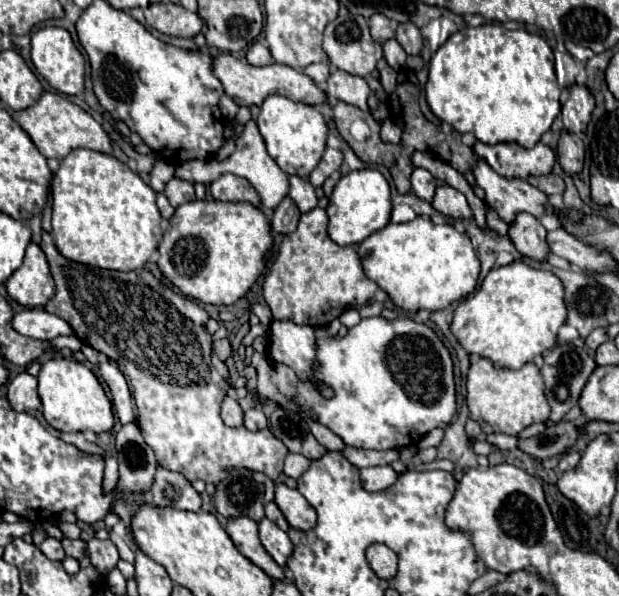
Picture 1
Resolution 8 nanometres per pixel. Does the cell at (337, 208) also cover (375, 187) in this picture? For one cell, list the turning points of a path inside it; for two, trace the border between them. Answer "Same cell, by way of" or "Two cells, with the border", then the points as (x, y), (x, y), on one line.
Same cell, by way of (353, 193)

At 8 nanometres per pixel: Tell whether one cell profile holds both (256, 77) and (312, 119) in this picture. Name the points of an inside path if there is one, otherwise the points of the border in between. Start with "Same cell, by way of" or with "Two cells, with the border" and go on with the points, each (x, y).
Two cells, with the border (260, 107), (262, 102), (272, 94), (281, 94), (296, 102), (304, 102), (304, 104), (320, 107)

